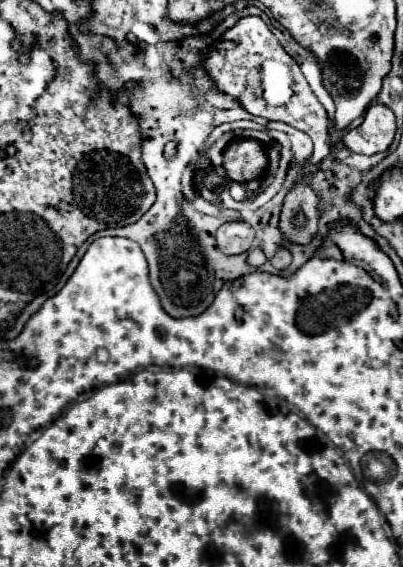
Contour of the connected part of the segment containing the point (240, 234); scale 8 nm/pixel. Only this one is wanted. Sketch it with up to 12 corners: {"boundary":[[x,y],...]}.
{"boundary":[[227,222],[217,230],[223,254],[251,248],[255,230],[247,222]]}

